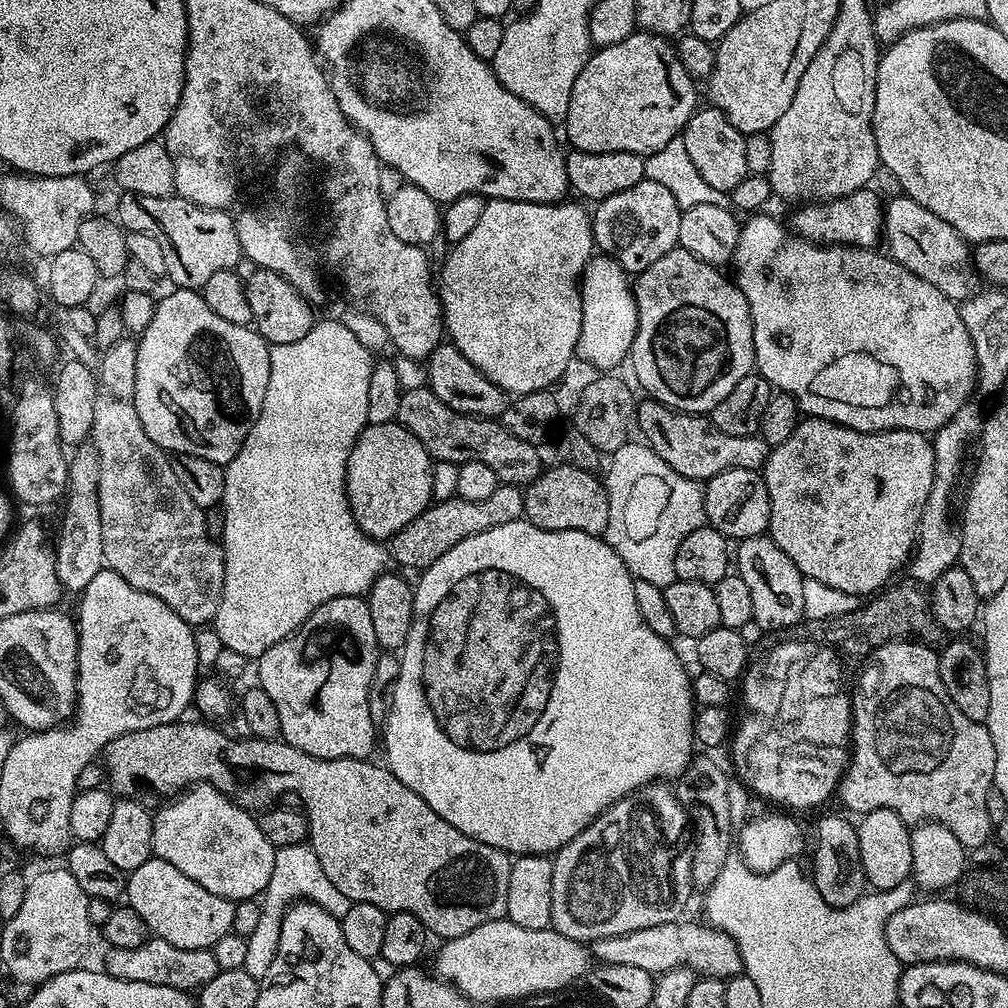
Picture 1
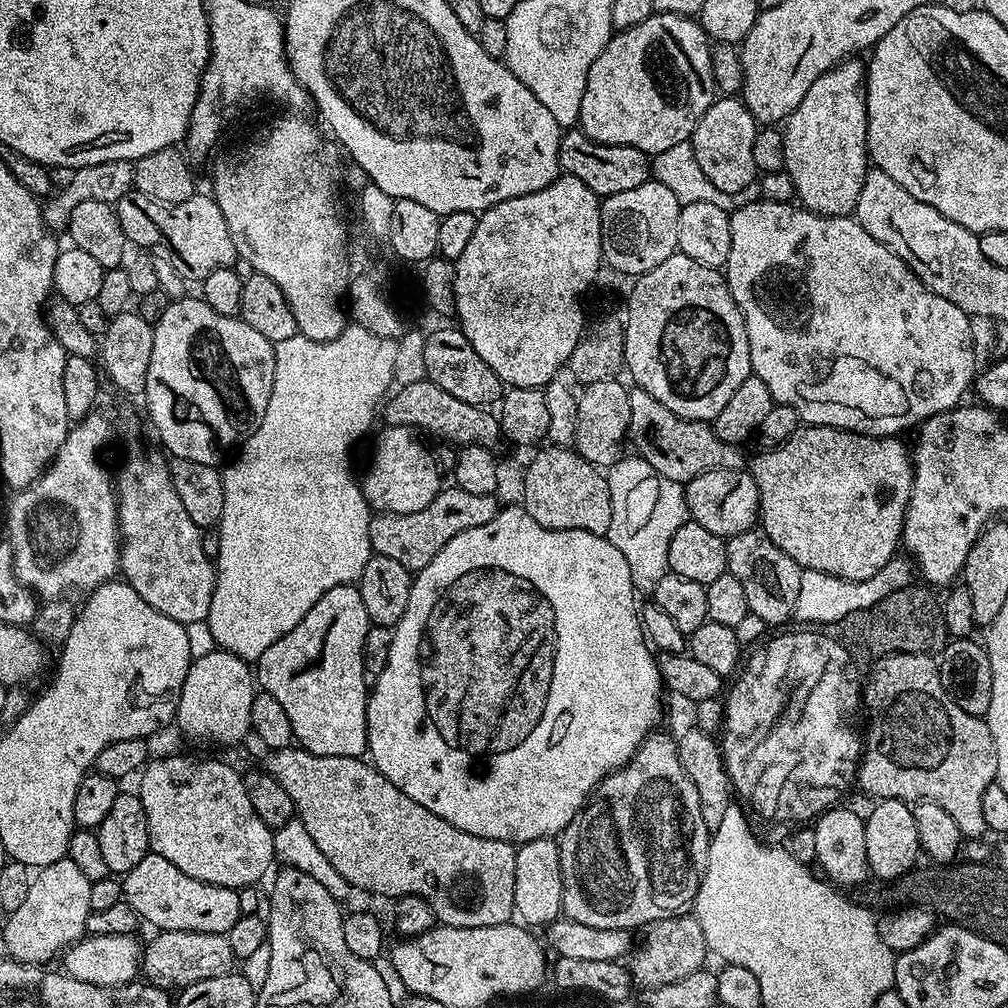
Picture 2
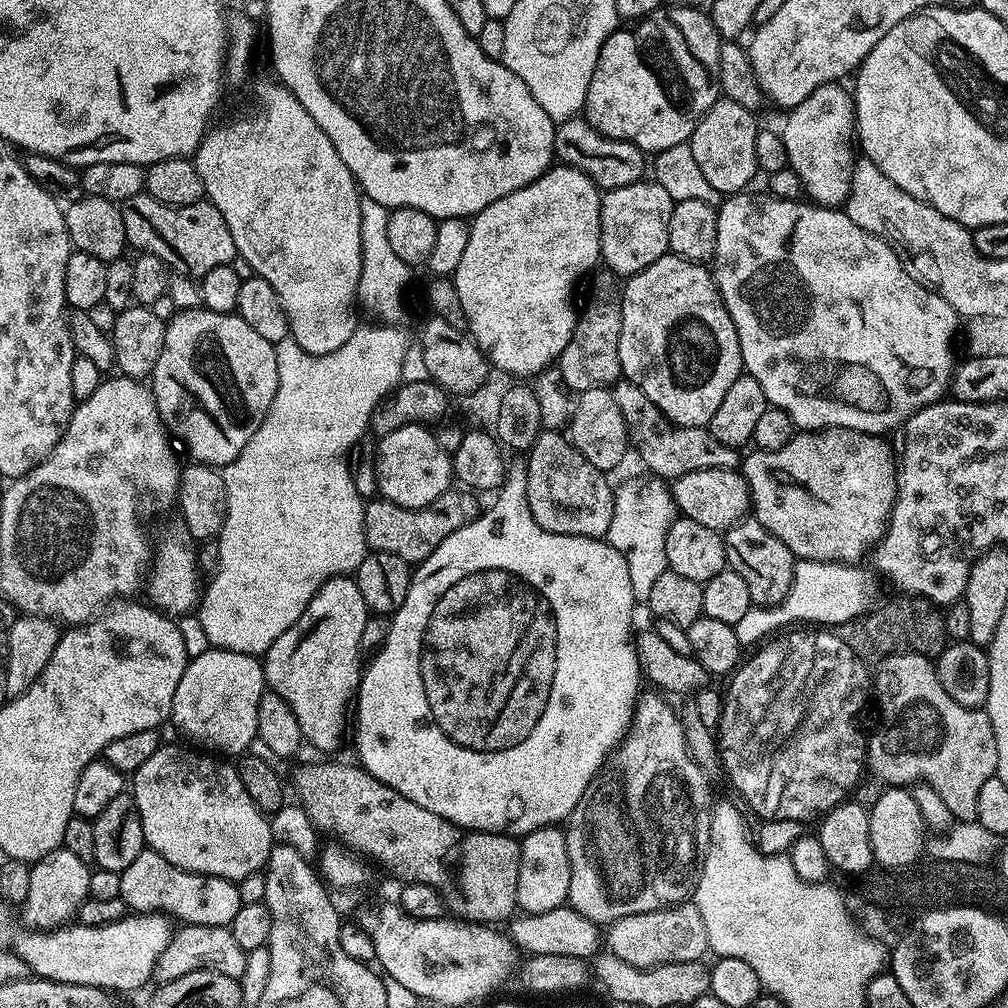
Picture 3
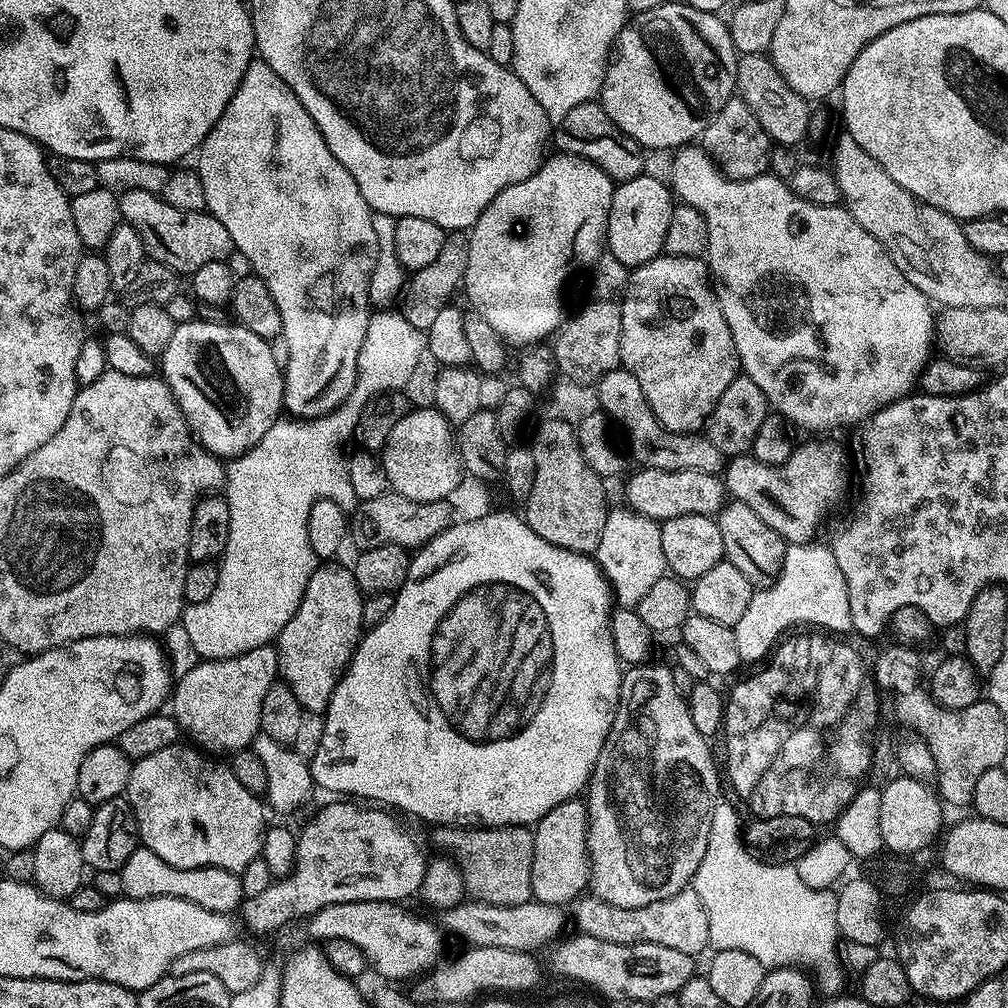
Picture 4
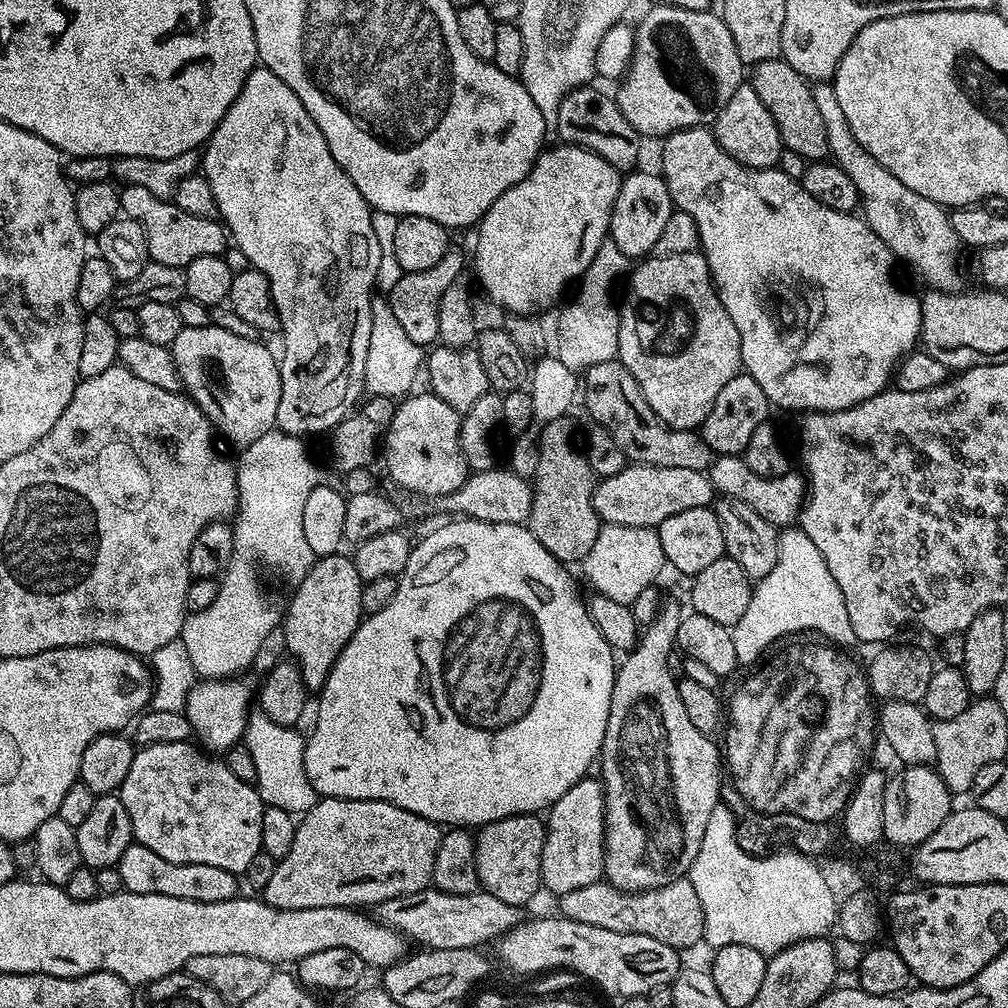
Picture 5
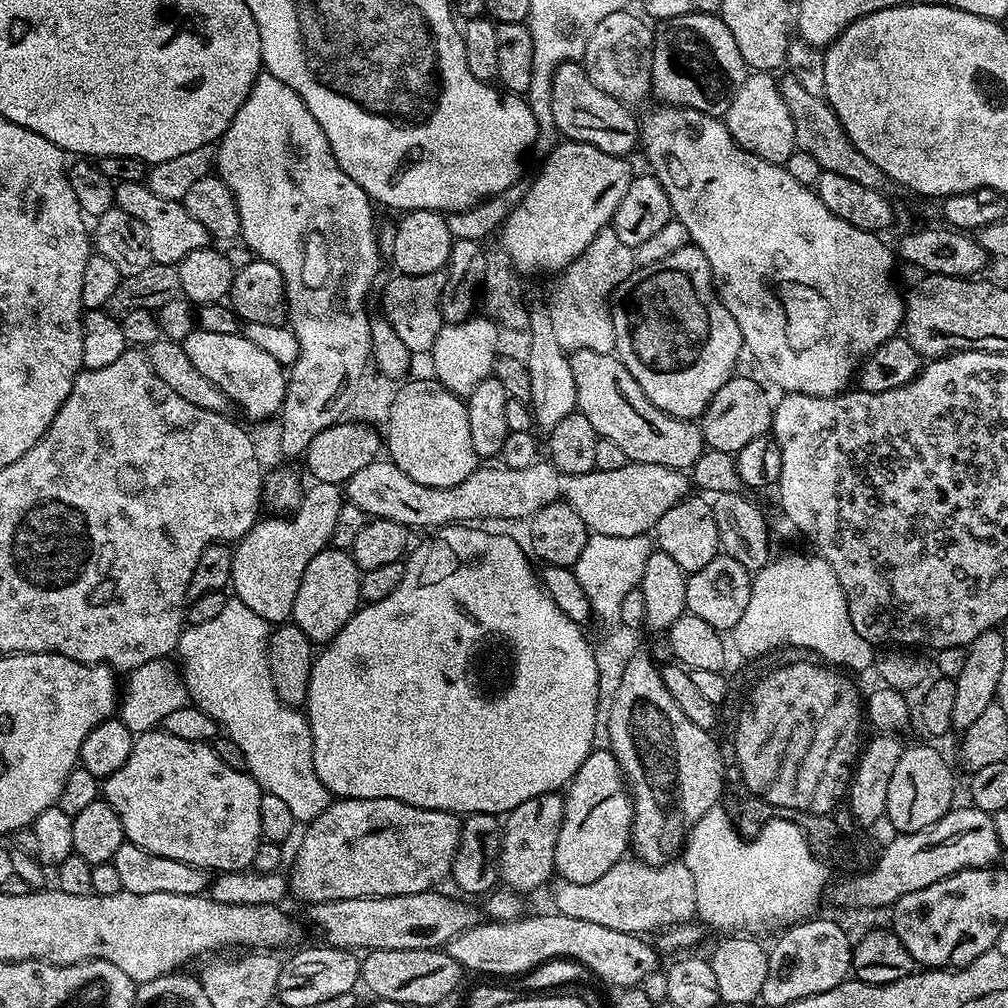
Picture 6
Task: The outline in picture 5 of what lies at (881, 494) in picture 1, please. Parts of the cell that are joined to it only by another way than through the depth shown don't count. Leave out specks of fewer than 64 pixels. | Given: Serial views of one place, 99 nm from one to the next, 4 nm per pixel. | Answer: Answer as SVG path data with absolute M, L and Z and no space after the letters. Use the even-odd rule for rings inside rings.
M716 456L712 467L707 469L713 489L720 496L733 496L738 498L738 502L746 502L750 510L762 514L762 518L777 526L795 525L800 514L800 505L806 499L806 480L797 472L789 470L782 476L759 476L754 474L754 470L750 470L750 466L746 466L740 456Z

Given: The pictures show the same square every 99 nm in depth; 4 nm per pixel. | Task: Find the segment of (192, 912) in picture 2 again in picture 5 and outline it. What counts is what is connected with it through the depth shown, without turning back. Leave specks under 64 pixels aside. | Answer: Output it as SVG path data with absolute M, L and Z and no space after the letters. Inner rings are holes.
M132 843L122 854L119 862L125 892L134 894L162 894L170 898L182 898L190 902L226 902L237 899L240 888L237 873L221 870L219 866L202 866L201 864L183 864L166 862L159 854L154 854L146 846Z

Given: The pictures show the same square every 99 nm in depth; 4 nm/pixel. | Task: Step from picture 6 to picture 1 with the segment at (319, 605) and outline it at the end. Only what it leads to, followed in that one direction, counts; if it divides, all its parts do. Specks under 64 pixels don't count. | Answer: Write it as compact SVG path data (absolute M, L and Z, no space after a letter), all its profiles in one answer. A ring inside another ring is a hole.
M343 596L342 598L334 598L330 602L326 602L322 606L318 606L318 610L314 610L314 614L310 614L310 618L306 618L306 622L302 622L302 626L298 626L289 636L282 638L282 642L278 642L274 646L263 649L259 653L260 661L256 664L256 676L258 686L262 690L266 690L266 694L270 694L270 698L274 698L274 707L278 710L278 718L282 721L282 730L280 735L284 743L294 746L298 750L302 750L307 756L314 758L322 758L323 760L337 760L338 758L354 758L355 760L363 760L371 757L373 754L372 747L378 744L378 724L377 721L370 718L370 682L374 678L374 666L376 665L376 657L378 655L378 645L374 638L374 626L370 622L370 610L368 609L367 599L358 596Z

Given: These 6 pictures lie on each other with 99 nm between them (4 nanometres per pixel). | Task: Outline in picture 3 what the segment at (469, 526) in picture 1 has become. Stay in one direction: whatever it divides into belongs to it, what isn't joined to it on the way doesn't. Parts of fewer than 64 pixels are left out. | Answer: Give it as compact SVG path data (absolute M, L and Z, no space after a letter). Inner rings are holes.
M456 490L443 492L438 499L425 508L403 508L383 498L369 501L364 510L364 537L371 551L398 554L410 566L421 564L454 530L469 519L470 513Z

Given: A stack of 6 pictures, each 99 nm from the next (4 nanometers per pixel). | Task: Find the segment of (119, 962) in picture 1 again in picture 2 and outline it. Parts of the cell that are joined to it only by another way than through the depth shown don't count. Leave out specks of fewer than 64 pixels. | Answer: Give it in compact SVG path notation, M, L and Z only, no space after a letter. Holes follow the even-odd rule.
M188 930L157 931L155 935L149 944L143 945L140 958L143 979L155 988L179 990L186 986L194 986L194 982L218 978L233 971L234 957L227 936L198 934Z

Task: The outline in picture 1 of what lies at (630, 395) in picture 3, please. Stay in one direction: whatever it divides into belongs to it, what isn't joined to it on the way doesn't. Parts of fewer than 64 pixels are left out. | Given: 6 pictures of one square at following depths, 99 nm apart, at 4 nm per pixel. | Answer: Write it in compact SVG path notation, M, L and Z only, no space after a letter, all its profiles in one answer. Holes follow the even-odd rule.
M651 398L637 403L634 424L642 435L643 443L648 445L666 466L691 480L707 482L722 470L760 470L768 460L770 446L760 435L739 436L722 434L718 426L707 415L695 412L680 412L677 408L668 408Z

